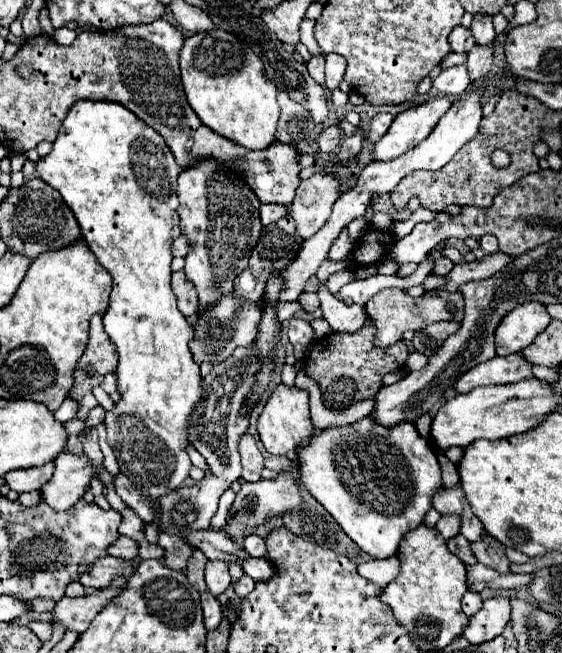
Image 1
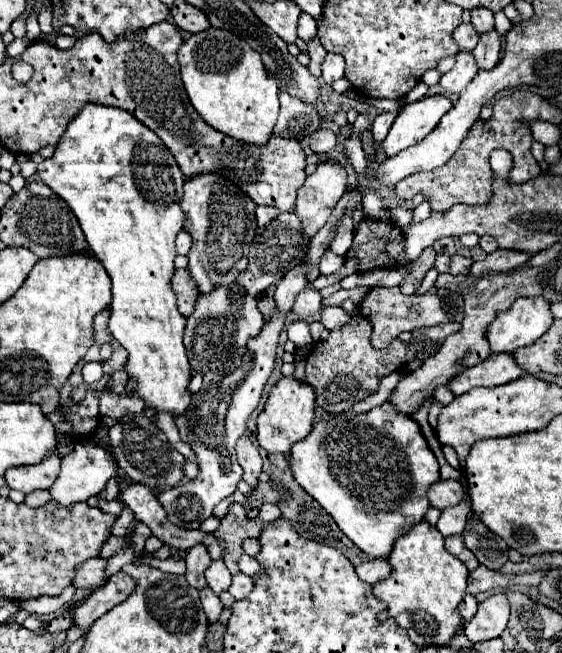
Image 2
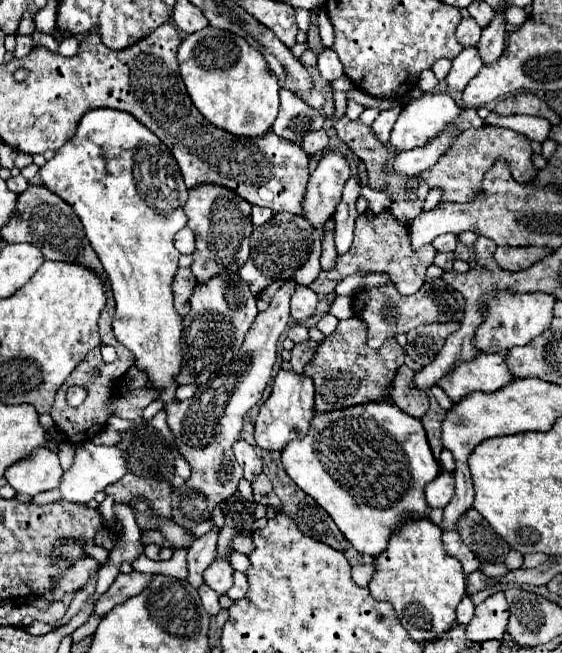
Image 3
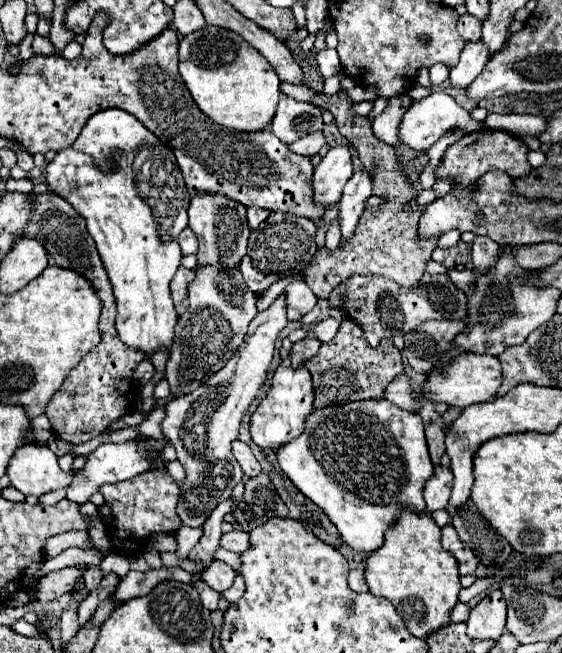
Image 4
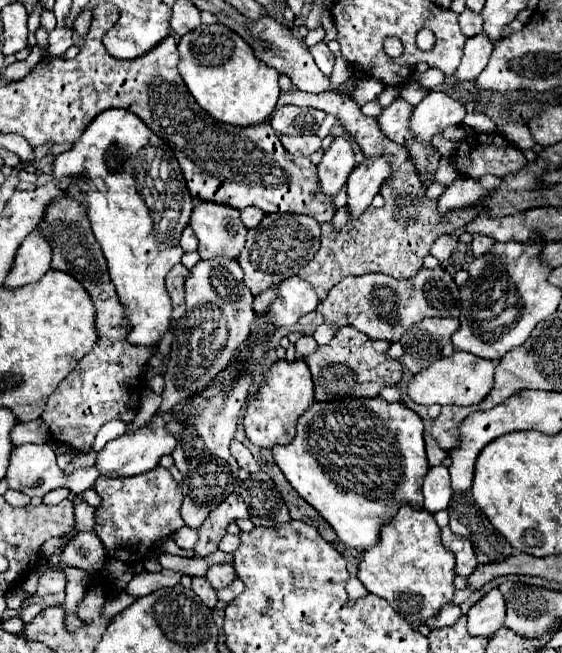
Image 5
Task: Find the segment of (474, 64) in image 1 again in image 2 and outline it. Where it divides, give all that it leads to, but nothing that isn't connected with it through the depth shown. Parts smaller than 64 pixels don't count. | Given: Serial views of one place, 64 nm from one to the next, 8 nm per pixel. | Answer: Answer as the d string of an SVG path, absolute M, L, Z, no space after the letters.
M492 30L480 36L480 42L472 50L472 54L482 70L492 70L500 58L500 48L502 48L502 36L496 30Z

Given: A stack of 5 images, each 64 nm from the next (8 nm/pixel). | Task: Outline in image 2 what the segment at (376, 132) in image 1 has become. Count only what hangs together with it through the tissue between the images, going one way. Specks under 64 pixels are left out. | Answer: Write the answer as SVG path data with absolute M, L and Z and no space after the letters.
M382 112L382 114L378 114L376 118L374 118L374 122L372 122L372 134L374 134L374 140L376 142L384 142L384 138L388 136L388 130L390 130L390 126L392 126L392 122L394 122L394 118L396 118L396 114L394 112Z

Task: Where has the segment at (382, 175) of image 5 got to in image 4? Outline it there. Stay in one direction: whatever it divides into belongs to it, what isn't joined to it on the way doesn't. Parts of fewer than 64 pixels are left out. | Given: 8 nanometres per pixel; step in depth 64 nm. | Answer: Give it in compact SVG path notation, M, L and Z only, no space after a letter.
M362 168L350 176L350 180L344 186L344 194L340 200L340 224L342 224L342 242L350 240L358 218L364 212L364 202L372 196L372 172L368 168Z

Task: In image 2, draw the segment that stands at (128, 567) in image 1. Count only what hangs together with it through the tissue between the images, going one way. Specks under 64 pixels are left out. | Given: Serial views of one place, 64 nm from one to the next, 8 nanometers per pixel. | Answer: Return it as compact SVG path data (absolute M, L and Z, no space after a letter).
M90 558L76 568L76 576L72 578L72 586L76 588L100 588L104 582L104 568L106 560Z

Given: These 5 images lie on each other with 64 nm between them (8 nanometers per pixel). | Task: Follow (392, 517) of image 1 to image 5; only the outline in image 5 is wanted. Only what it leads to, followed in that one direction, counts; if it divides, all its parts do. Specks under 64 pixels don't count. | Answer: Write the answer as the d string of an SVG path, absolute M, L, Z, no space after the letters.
M380 396L376 398L342 398L342 400L326 400L326 402L314 402L308 406L308 410L298 418L298 424L296 424L296 436L290 444L278 444L272 448L272 456L274 456L274 462L278 464L278 468L282 470L282 474L286 476L286 480L292 484L292 488L310 504L314 506L320 516L334 528L334 532L338 534L338 538L350 546L350 548L356 548L356 550L364 550L364 548L370 548L376 544L376 540L380 538L380 528L382 524L386 524L394 512L408 504L412 508L424 508L424 502L422 502L422 480L428 472L428 460L426 460L426 450L424 450L424 426L422 426L422 418L406 408L404 404L400 402L386 402L382 400Z

